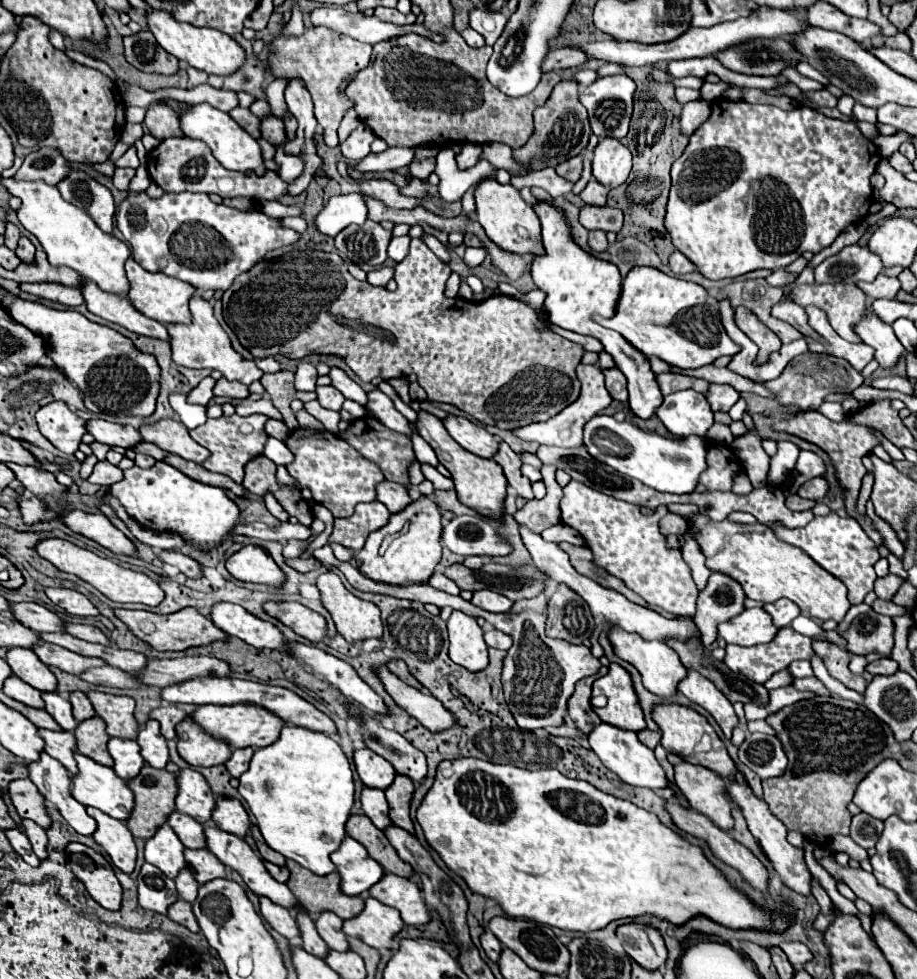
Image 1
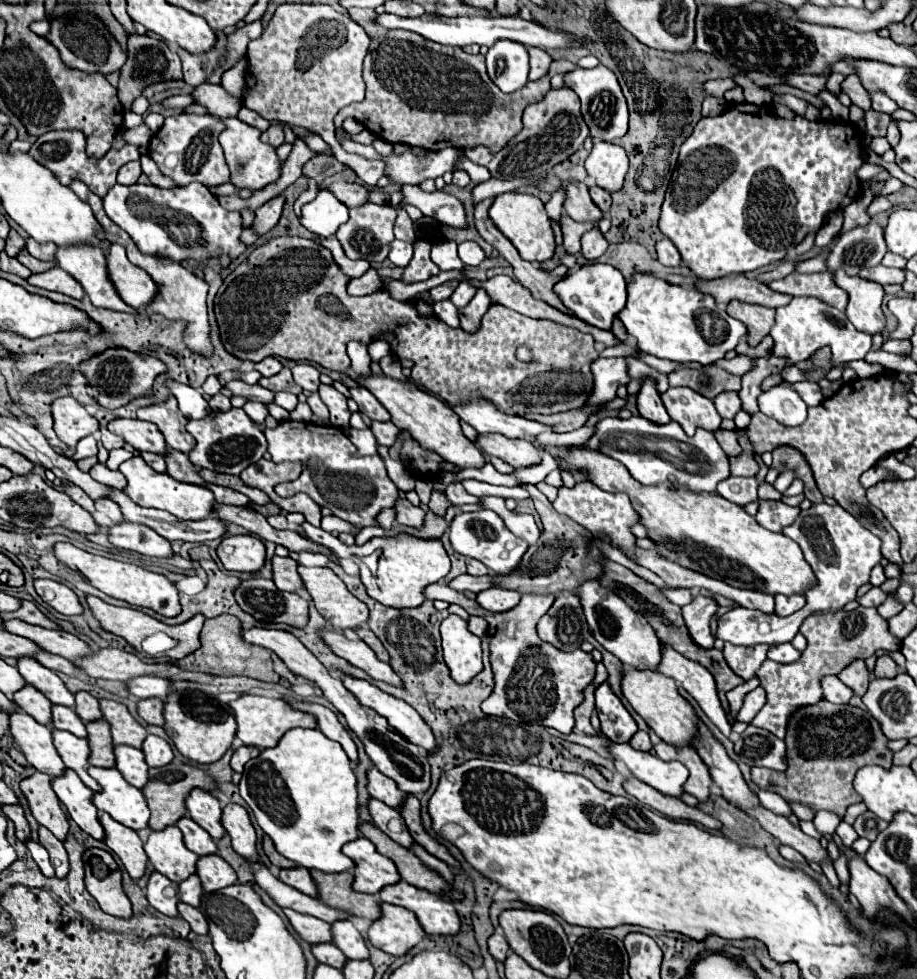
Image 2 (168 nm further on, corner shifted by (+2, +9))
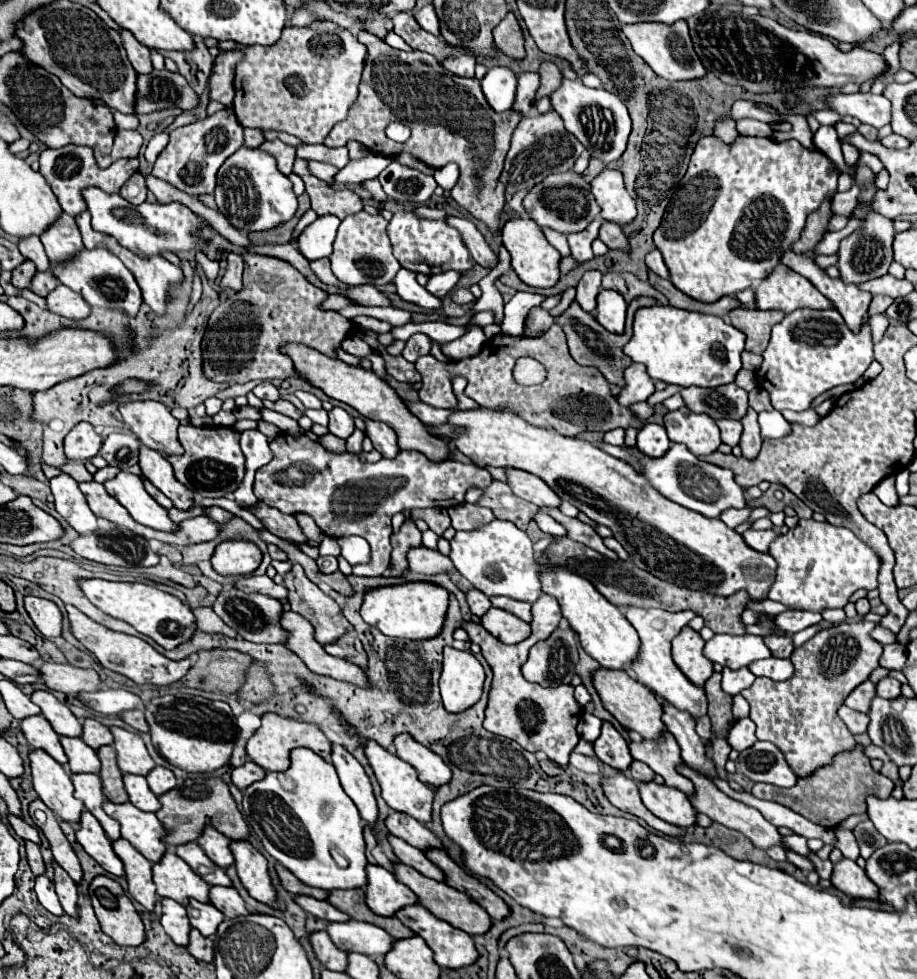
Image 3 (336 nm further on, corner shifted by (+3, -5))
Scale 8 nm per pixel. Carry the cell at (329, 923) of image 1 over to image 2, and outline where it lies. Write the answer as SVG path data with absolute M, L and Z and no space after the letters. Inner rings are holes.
M339 920L331 924L333 928L333 944L339 946L339 950L349 960L369 960L369 950L365 946L363 936L349 920Z

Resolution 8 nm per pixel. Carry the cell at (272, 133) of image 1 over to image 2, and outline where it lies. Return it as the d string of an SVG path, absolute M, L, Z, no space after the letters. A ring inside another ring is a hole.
M271 124L263 134L261 134L261 140L271 144L271 146L281 146L285 142L285 136L283 136L283 126L281 124Z

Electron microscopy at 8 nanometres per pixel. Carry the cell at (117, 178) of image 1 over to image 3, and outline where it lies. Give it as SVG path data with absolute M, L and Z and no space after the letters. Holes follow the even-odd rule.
M140 172L132 174L130 180L126 182L126 186L122 186L120 196L130 200L130 204L142 204L146 200L146 180L144 180L144 176Z

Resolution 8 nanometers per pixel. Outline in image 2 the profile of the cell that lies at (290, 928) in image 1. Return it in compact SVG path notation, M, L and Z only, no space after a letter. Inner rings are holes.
M285 910L289 922L293 924L295 932L309 944L319 944L319 942L333 942L331 940L331 926L315 916L309 914L301 914L295 910Z

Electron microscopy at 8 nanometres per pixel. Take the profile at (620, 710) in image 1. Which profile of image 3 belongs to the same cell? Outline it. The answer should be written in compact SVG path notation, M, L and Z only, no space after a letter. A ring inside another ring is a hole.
M606 720L602 722L602 734L594 742L594 750L596 750L596 756L604 764L608 764L608 766L612 766L616 770L628 770L628 766L632 764L632 756L630 756L630 750L628 750L628 742Z

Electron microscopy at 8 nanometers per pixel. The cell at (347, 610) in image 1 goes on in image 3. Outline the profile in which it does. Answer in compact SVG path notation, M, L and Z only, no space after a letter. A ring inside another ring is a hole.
M294 564L294 568L286 574L284 586L288 588L290 608L294 608L294 612L302 614L314 626L318 642L336 642L340 636L352 630L352 624L344 618L338 602L314 584L304 574L300 564Z

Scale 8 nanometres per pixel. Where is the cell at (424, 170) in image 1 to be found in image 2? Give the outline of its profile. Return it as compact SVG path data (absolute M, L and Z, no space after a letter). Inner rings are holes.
M281 4L275 10L269 24L265 26L263 34L257 40L249 42L247 50L249 68L245 76L243 106L259 112L269 122L279 120L289 126L301 126L309 132L319 134L333 148L339 164L351 168L365 184L375 186L383 176L383 162L367 160L363 156L345 152L335 138L333 126L333 118L341 108L353 102L361 102L365 98L365 82L361 78L361 68L367 48L369 48L367 32L347 14L333 14L333 8L327 4Z

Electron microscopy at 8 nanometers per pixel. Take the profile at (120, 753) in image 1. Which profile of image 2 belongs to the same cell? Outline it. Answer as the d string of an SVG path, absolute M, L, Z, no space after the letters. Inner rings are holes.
M115 746L115 756L117 770L123 774L123 778L127 778L127 782L139 790L145 788L149 782L149 766L145 762L143 752L131 746Z

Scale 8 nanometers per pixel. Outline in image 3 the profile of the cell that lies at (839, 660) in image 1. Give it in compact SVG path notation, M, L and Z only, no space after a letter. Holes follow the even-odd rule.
M866 680L866 682L858 684L858 686L848 694L848 698L846 698L844 704L846 704L848 708L852 708L852 710L868 712L870 702L872 702L874 696L876 696L876 686L874 686L870 680Z

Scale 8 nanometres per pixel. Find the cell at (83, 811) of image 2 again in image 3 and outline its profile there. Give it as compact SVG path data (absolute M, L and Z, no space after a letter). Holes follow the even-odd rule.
M82 810L82 814L80 814L78 828L76 828L76 840L106 872L110 872L114 876L124 876L124 868L122 868L120 858L114 854L110 840L106 838L102 826L90 814L90 810Z

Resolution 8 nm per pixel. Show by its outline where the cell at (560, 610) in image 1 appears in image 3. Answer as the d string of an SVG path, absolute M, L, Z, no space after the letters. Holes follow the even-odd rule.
M570 626L556 628L546 640L540 640L530 648L530 656L522 666L522 674L530 682L542 682L542 686L558 686L574 678L576 662L578 634Z

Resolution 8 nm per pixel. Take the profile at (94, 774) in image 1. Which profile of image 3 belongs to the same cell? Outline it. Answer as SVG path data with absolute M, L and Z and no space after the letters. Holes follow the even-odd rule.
M106 800L102 806L106 814L120 822L120 836L126 838L144 858L150 862L158 862L158 858L162 858L166 852L162 836L166 832L154 812L142 812L130 802L116 804Z

